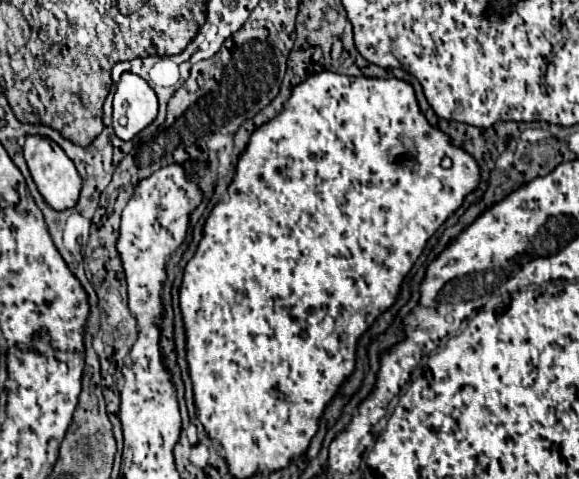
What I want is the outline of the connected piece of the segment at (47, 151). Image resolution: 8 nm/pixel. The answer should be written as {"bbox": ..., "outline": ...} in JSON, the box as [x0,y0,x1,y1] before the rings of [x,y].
{"bbox":[23,135,81,211],"outline":[[[27,135],[23,153],[25,153],[25,161],[29,165],[29,171],[33,175],[33,181],[37,185],[39,193],[45,197],[45,201],[57,211],[73,207],[77,203],[79,191],[81,191],[81,177],[79,177],[73,161],[69,161],[69,157],[65,157],[65,151],[47,137]]]}

